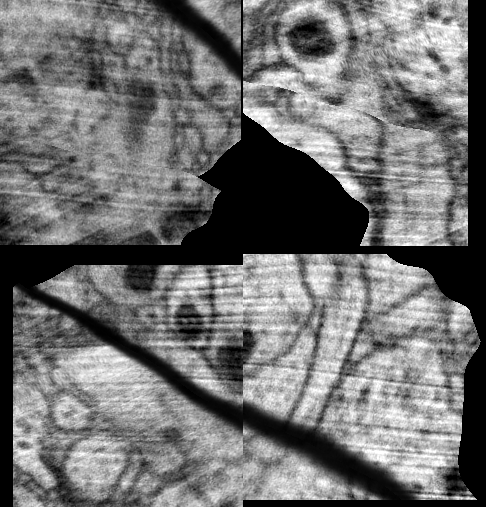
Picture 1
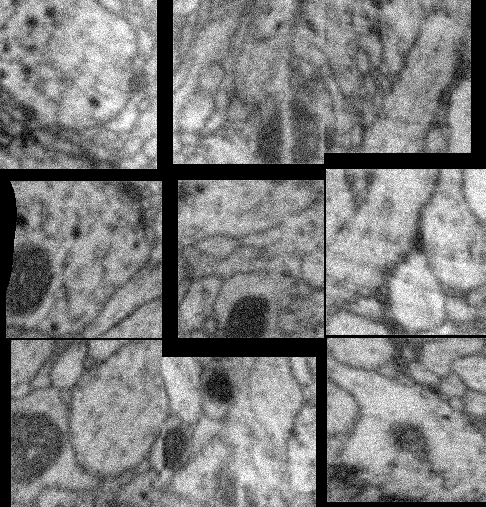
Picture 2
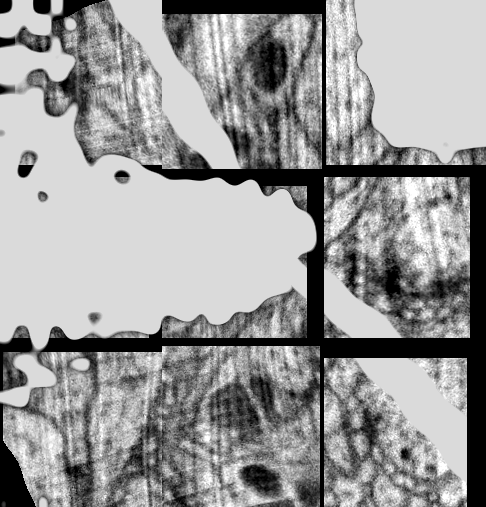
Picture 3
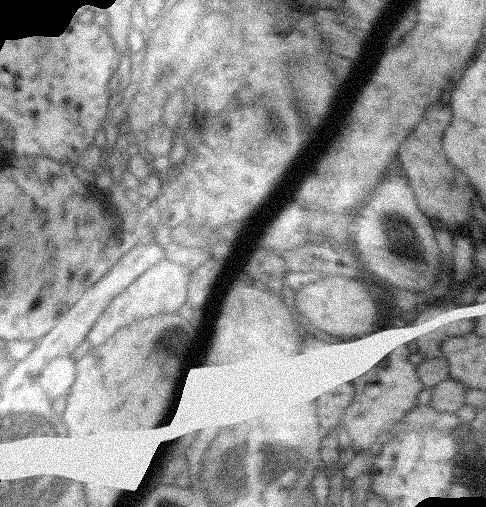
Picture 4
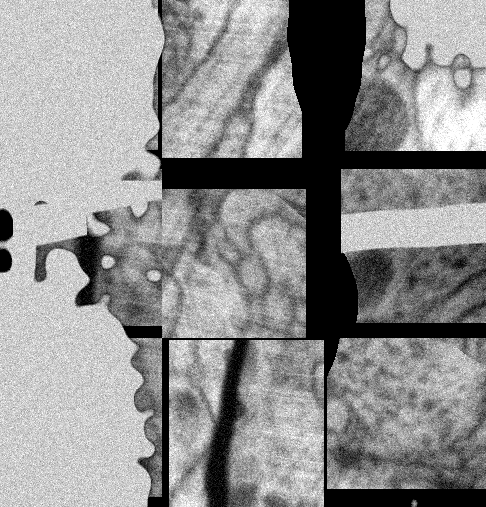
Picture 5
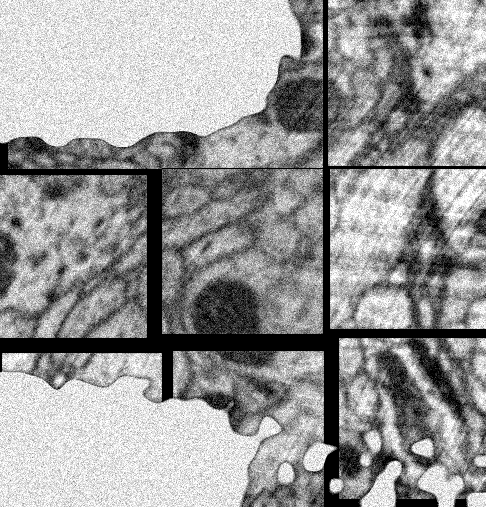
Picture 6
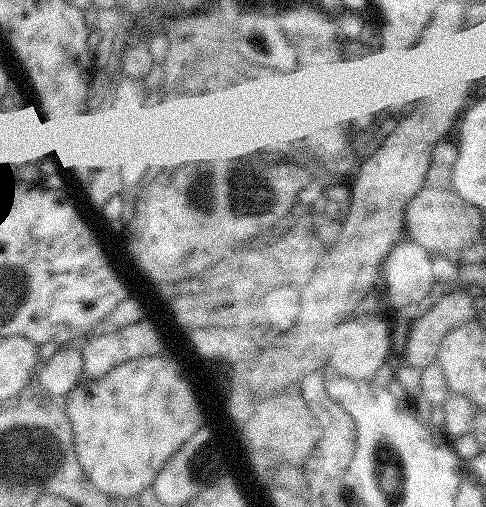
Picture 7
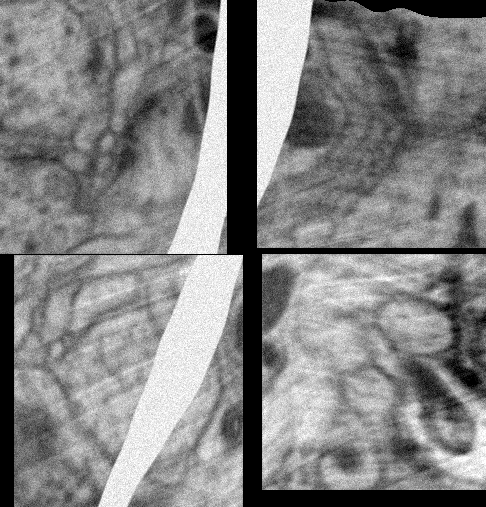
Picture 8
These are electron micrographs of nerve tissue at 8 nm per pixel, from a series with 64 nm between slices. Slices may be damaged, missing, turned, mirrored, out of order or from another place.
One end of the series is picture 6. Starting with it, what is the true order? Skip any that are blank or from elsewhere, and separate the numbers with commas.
6, 8, 3, 7, 2, 5, 4, 1

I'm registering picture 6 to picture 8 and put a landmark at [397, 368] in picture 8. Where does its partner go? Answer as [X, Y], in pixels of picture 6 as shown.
[378, 368]

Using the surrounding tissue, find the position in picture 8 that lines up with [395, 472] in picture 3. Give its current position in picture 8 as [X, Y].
[83, 15]

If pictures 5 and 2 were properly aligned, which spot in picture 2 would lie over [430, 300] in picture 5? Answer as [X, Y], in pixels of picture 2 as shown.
[82, 314]

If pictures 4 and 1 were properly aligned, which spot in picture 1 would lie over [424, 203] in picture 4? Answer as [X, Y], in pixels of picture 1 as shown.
[292, 74]

